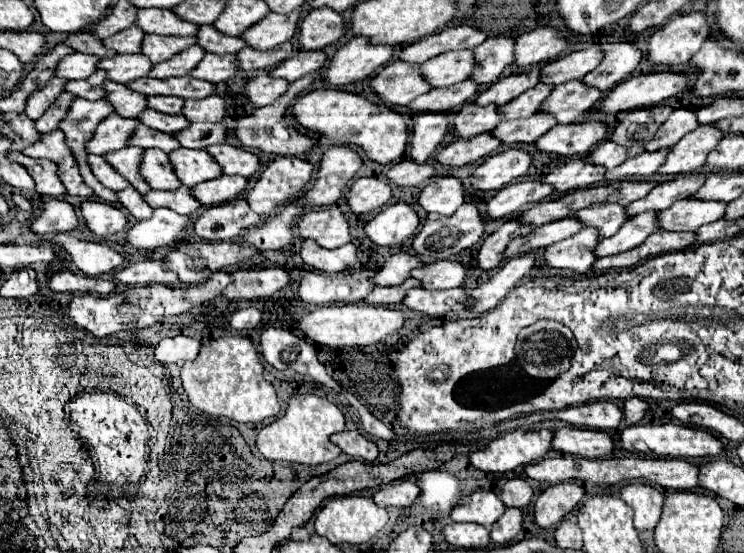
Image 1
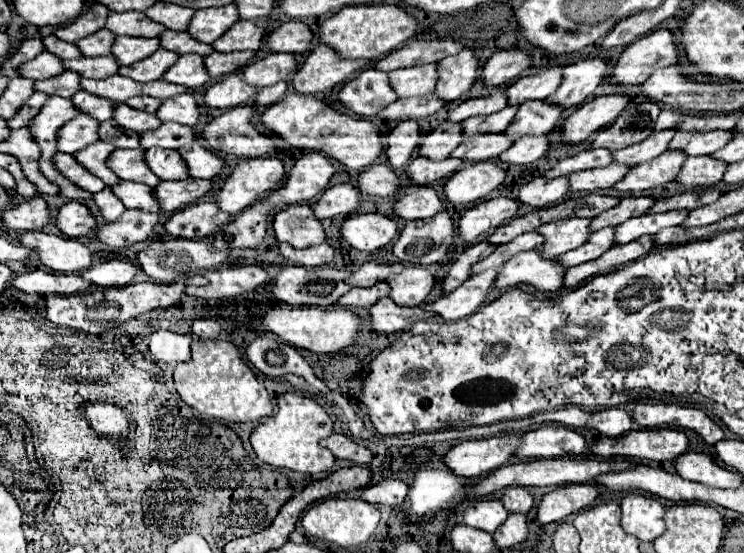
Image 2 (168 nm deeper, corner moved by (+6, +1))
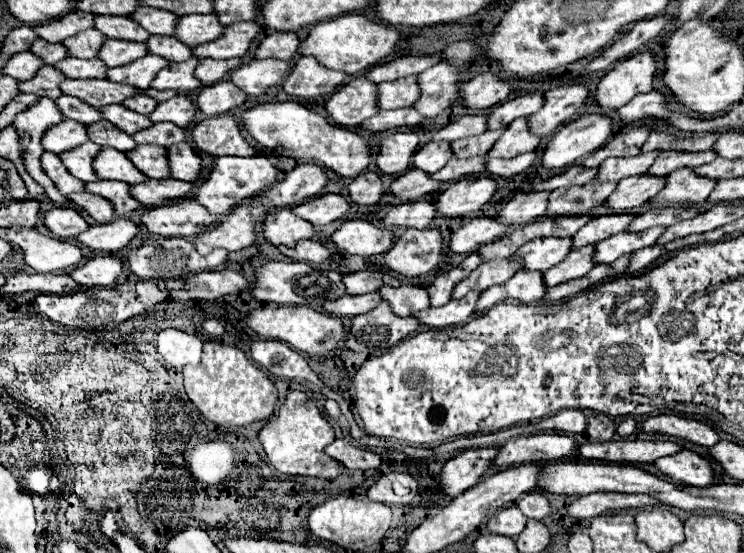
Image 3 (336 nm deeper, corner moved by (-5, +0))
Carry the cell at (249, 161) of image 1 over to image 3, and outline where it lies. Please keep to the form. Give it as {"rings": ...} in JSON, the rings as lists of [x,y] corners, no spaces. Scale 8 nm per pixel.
{"rings":[[[174,144],[168,148],[168,160],[170,160],[170,170],[176,180],[186,180],[186,182],[196,182],[202,174],[202,158],[198,152],[188,144]]]}

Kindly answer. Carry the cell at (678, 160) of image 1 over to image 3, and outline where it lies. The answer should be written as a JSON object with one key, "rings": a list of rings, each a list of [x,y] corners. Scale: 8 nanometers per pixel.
{"rings":[[[648,172],[618,182],[618,188],[608,196],[608,206],[614,210],[630,210],[642,206],[664,188],[664,176],[648,176]]]}

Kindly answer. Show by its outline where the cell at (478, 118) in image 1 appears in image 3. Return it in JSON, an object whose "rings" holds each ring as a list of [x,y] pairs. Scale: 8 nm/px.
{"rings":[[[432,140],[432,142],[428,142],[424,148],[420,148],[414,154],[414,166],[420,168],[420,170],[424,170],[424,172],[428,172],[428,174],[434,174],[450,158],[452,158],[450,142],[446,142],[446,140]]]}

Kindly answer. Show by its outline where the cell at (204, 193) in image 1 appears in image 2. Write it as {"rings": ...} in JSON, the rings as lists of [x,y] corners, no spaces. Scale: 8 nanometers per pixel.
{"rings":[[[185,179],[185,181],[161,181],[153,187],[153,197],[157,199],[161,211],[173,213],[189,203],[199,201],[211,189],[211,181]]]}

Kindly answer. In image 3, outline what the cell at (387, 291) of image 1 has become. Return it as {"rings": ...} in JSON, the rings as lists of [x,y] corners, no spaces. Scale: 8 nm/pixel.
{"rings":[[[370,292],[370,294],[360,294],[360,296],[342,296],[334,302],[326,302],[324,310],[334,316],[358,316],[364,312],[370,312],[380,304],[380,292]]]}

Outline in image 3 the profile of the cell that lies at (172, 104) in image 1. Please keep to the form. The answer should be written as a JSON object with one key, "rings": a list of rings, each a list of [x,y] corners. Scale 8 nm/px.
{"rings":[[[134,96],[134,98],[128,98],[124,100],[124,106],[134,110],[134,112],[140,112],[140,114],[150,114],[154,108],[156,108],[156,100],[154,98],[148,98],[148,96]]]}

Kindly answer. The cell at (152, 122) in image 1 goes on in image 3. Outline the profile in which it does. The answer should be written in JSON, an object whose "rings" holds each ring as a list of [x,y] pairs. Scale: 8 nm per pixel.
{"rings":[[[110,104],[110,106],[100,108],[100,110],[102,110],[106,120],[110,120],[116,128],[120,128],[120,130],[124,130],[128,134],[140,132],[140,130],[152,126],[152,120],[148,120],[148,116],[132,112],[128,108],[124,108],[122,104]]]}

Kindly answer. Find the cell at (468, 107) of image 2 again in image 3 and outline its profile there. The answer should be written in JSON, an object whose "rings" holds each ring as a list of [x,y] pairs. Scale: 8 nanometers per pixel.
{"rings":[[[470,114],[470,116],[462,116],[456,122],[450,122],[444,128],[440,128],[434,134],[434,140],[454,142],[458,138],[482,134],[482,132],[486,132],[486,128],[488,128],[488,116],[484,116],[484,114]]]}

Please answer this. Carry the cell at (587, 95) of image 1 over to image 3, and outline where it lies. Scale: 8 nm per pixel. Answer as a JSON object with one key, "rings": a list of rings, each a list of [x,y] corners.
{"rings":[[[520,118],[508,126],[508,130],[492,146],[488,156],[500,156],[500,158],[518,156],[522,152],[536,150],[540,146],[540,142],[542,142],[542,136],[532,136],[528,132],[528,118]]]}

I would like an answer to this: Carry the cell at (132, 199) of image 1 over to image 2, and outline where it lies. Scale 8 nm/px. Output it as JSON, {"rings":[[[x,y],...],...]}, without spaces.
{"rings":[[[105,187],[99,193],[95,193],[93,201],[99,207],[99,211],[101,211],[105,221],[113,221],[113,219],[117,219],[125,211],[125,207],[121,207],[121,201],[109,191],[109,187]]]}

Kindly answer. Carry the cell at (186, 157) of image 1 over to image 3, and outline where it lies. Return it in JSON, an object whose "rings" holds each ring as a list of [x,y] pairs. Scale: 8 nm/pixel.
{"rings":[[[136,146],[134,150],[126,152],[126,156],[148,178],[158,178],[158,180],[160,178],[170,178],[166,148],[160,148],[160,146]]]}

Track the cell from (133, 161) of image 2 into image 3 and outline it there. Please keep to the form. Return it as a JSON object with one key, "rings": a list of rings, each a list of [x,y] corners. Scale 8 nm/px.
{"rings":[[[110,146],[102,148],[96,156],[94,170],[102,180],[124,180],[128,184],[142,184],[144,180],[148,180],[144,172],[136,170],[134,164],[130,164],[124,152]]]}

